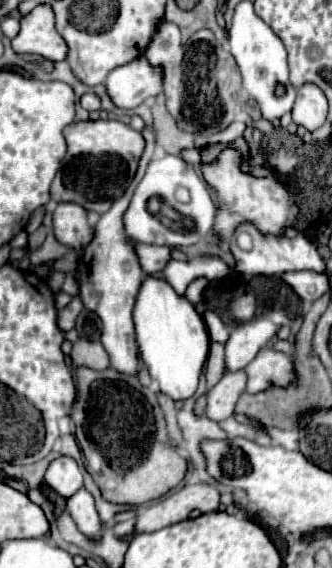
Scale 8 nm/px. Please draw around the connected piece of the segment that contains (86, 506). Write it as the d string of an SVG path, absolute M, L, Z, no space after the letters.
M85 487L79 489L79 493L73 493L71 497L67 497L67 511L73 517L73 521L77 523L81 533L85 533L91 539L99 539L101 519L95 511L93 497L89 495L89 491Z

